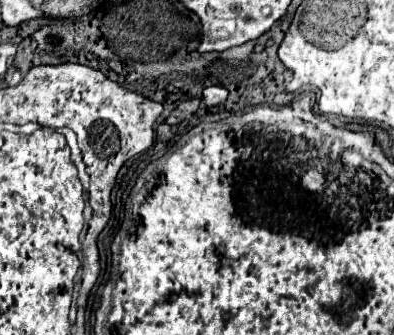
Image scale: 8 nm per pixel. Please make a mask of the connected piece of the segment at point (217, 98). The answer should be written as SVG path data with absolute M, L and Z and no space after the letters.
M213 85L213 87L207 87L203 89L203 103L207 107L215 107L215 105L223 105L227 101L227 95L229 91L221 85Z

